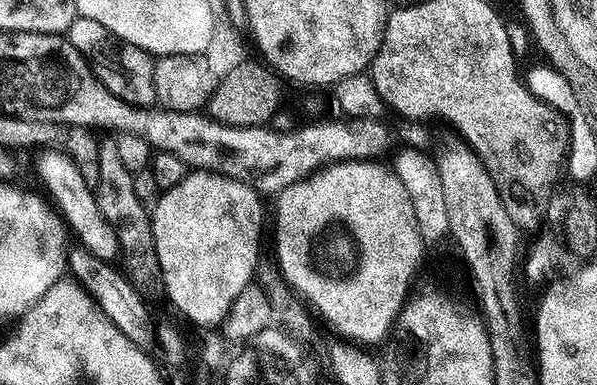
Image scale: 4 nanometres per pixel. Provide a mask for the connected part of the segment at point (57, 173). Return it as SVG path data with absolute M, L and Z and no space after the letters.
M44 151L37 157L40 158L36 161L36 171L44 180L45 187L52 192L53 199L60 204L59 212L71 232L77 233L79 244L100 259L106 262L115 262L116 253L118 257L121 252L119 232L116 226L108 220L108 217L102 215L96 202L93 186L86 183L86 179L80 174L76 163L70 160L67 153L63 151Z

